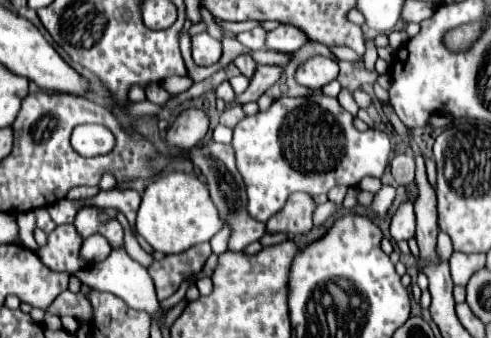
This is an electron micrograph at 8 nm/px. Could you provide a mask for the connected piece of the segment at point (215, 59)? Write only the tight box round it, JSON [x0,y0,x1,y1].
[193,33,223,65]

